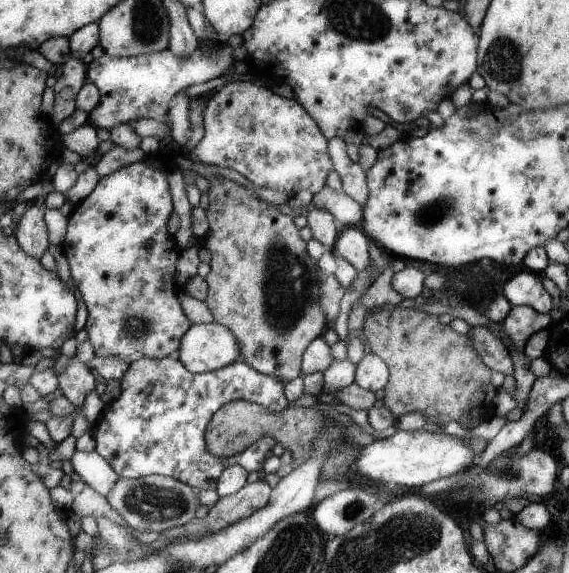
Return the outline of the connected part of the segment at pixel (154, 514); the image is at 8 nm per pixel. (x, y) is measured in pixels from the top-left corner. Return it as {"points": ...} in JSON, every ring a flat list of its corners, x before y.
{"points":[[158,474,145,475,136,479,121,477,105,498,125,518,131,530,141,532,155,530,162,533,167,529,184,525,195,518,195,510,201,505,195,488,177,479]]}

